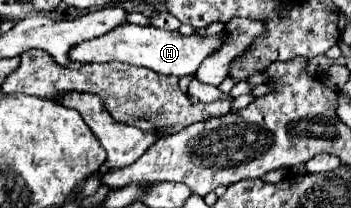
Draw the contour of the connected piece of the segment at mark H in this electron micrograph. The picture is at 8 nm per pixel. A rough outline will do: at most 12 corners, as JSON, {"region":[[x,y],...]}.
{"region":[[122,24],[72,48],[70,60],[194,74],[226,44]]}

